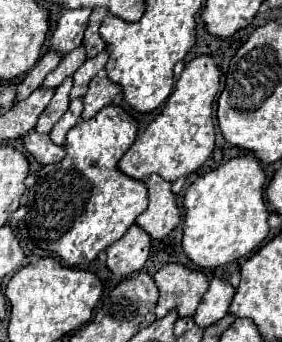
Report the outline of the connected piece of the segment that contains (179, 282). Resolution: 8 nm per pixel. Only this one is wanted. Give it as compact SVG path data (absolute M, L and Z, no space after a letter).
M179 263L163 265L153 279L159 289L159 319L169 311L177 311L177 317L193 317L203 293L209 287L209 279L205 277L205 273L187 269Z

